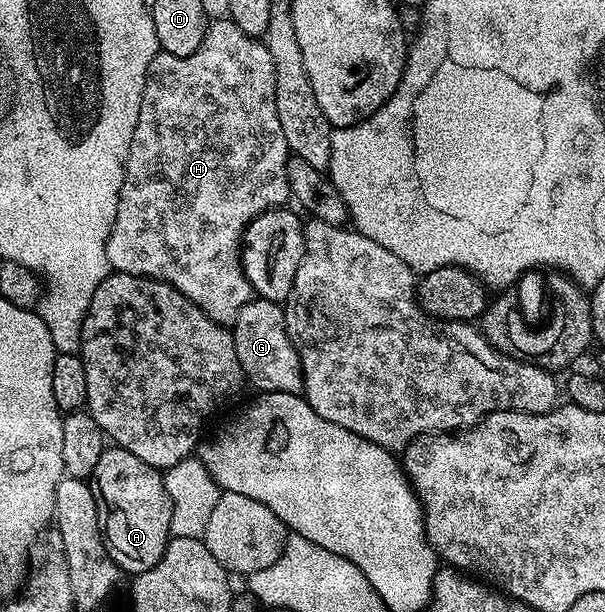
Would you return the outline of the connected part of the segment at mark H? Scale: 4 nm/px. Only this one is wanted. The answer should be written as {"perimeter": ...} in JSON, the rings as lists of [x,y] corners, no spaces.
{"perimeter":[[[228,17],[217,19],[214,23],[212,20],[206,26],[203,41],[199,49],[195,49],[195,53],[187,57],[159,53],[154,57],[149,72],[145,74],[145,92],[141,98],[135,137],[131,137],[131,149],[127,153],[119,209],[107,241],[107,257],[110,268],[114,272],[122,271],[128,275],[142,275],[148,279],[163,281],[179,289],[183,297],[195,301],[195,305],[199,305],[199,309],[203,309],[203,313],[207,313],[211,321],[226,325],[232,325],[236,321],[243,305],[247,305],[255,297],[253,287],[247,281],[241,264],[243,233],[252,219],[259,217],[265,211],[273,210],[274,207],[288,204],[291,199],[287,181],[287,160],[290,159],[291,152],[283,137],[283,129],[279,126],[279,113],[275,113],[276,84],[275,65],[264,42],[260,38],[243,33],[243,29],[239,29],[239,25],[235,25]]]}

